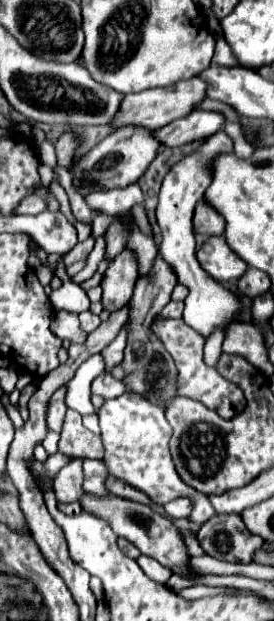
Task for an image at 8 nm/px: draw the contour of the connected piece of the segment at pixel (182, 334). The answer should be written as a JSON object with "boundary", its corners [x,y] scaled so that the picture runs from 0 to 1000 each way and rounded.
{"boundary":[[[566,509],[566,515],[551,519],[544,528],[573,538],[573,544],[595,551],[595,557],[639,580],[639,589],[646,589],[639,622],[646,622],[653,638],[734,644],[748,654],[792,663],[821,676],[887,663],[901,644],[894,644],[880,625],[865,618],[807,609],[807,602],[785,599],[785,593],[770,593],[741,583],[748,544],[734,538],[719,538],[704,528],[690,528],[661,512],[595,512],[588,515],[588,509]]]}

